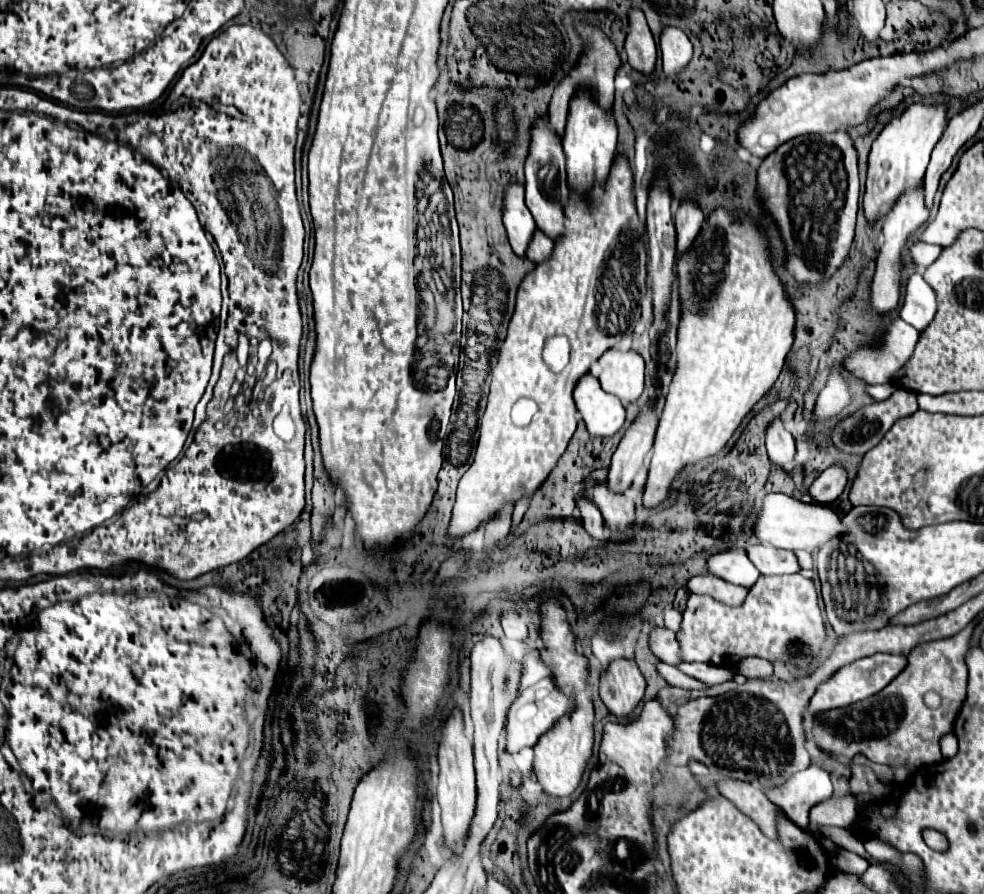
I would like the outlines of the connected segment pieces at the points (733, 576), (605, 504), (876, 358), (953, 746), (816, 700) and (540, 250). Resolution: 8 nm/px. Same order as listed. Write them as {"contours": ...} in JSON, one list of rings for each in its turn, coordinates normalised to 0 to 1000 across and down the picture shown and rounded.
{"contours":[[[[743,614],[743,616],[729,619],[718,625],[718,634],[729,645],[733,645],[745,654],[757,657],[757,659],[763,659],[769,652],[769,648],[773,645],[773,641],[761,628],[761,623],[755,614]]],[[[617,543],[603,547],[603,563],[611,572],[617,589],[629,601],[629,596],[641,596],[645,585],[645,565],[648,550],[644,543],[632,554],[619,551]]],[[[908,357],[897,386],[893,390],[871,390],[859,402],[859,411],[883,431],[905,428],[926,402],[934,381],[932,372],[918,357]]],[[[968,819],[959,822],[958,827],[955,827],[955,837],[960,849],[971,847],[971,845],[973,845],[973,840],[975,840],[974,827],[972,822]]],[[[889,730],[885,735],[879,735],[879,737],[873,737],[857,748],[853,748],[853,753],[849,753],[842,762],[838,762],[828,780],[824,782],[824,789],[820,793],[820,798],[824,800],[824,804],[828,804],[832,798],[838,798],[838,795],[845,795],[845,793],[851,793],[851,791],[861,791],[861,789],[867,789],[871,784],[877,784],[889,775],[893,775],[897,768],[903,766],[905,760],[910,760],[916,748],[922,744],[922,739],[918,739],[914,733],[905,733],[905,730]]],[[[544,261],[544,270],[540,272],[540,279],[536,279],[536,287],[542,292],[542,294],[550,294],[556,290],[556,285],[562,283],[562,274],[560,270],[556,270],[552,265],[552,261]]]]}

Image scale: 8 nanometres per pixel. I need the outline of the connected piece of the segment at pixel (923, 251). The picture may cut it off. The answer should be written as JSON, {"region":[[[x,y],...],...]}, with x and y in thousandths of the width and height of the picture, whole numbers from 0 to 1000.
{"region":[[[944,272],[926,274],[926,287],[928,287],[928,292],[930,292],[930,296],[932,296],[934,301],[940,301],[940,299],[944,299],[948,292],[952,292],[956,281],[958,281],[956,274],[944,274]]]}

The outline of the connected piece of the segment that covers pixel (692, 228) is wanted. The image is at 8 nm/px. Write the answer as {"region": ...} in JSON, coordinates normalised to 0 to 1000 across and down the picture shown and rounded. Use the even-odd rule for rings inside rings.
{"region":[[[696,225],[692,227],[692,232],[686,238],[686,256],[688,256],[688,287],[692,283],[698,283],[702,279],[702,274],[706,272],[708,263],[712,261],[712,252],[714,252],[716,243],[712,238],[712,234],[702,227]]]}

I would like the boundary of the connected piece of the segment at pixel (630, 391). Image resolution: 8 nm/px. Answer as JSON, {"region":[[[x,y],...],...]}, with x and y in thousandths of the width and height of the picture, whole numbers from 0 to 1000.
{"region":[[[619,390],[609,402],[611,433],[625,442],[633,455],[645,451],[655,435],[655,406],[645,393]]]}

